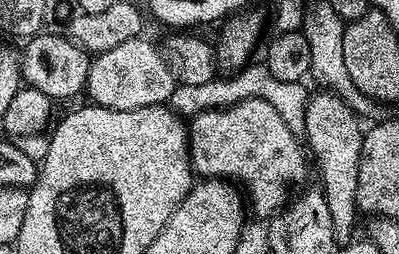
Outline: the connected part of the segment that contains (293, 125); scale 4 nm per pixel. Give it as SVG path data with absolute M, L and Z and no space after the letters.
M252 62L240 68L228 79L217 77L203 85L187 85L179 83L175 85L173 94L170 95L168 106L175 113L184 118L193 118L200 112L206 112L212 108L229 108L230 106L248 98L260 98L271 103L280 113L280 118L287 123L288 128L297 135L303 135L305 130L307 102L310 97L305 83L282 82L274 78L264 62Z

